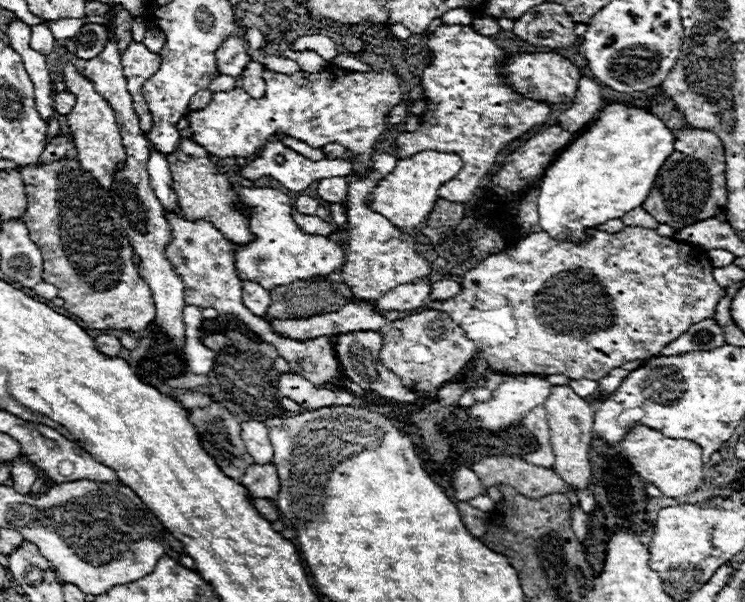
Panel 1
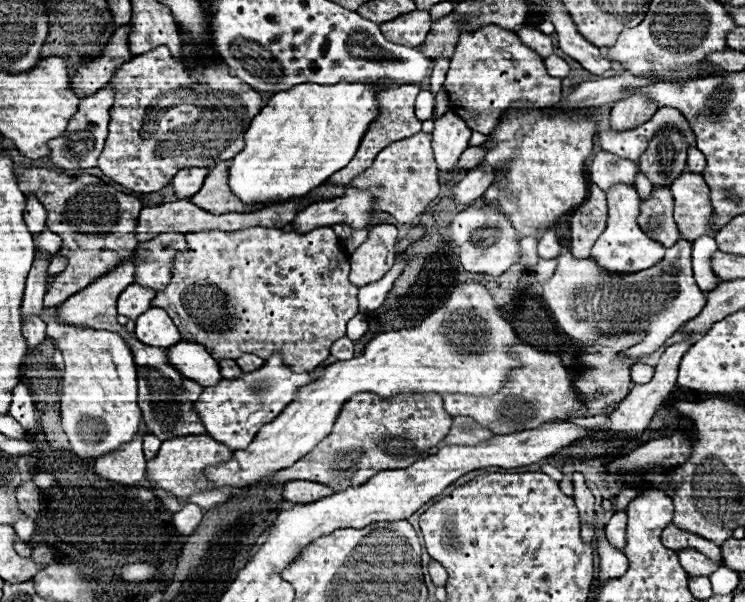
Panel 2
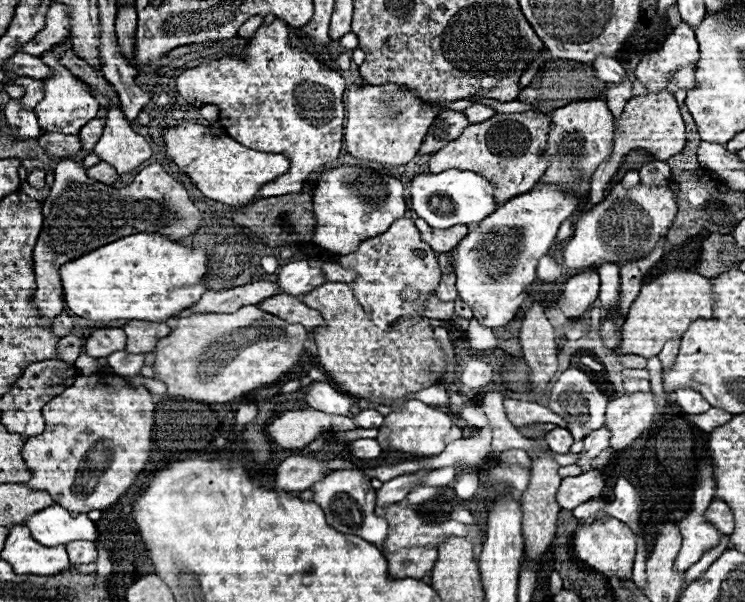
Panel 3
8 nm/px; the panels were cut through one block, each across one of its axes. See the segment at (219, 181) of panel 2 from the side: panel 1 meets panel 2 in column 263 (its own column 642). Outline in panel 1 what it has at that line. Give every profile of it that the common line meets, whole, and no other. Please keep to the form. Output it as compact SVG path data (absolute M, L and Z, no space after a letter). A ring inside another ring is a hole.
M698 128L680 130L674 140L674 154L670 154L670 158L662 164L662 170L650 190L650 198L646 198L642 208L660 224L670 224L676 230L714 218L726 204L724 168L724 148L714 132Z

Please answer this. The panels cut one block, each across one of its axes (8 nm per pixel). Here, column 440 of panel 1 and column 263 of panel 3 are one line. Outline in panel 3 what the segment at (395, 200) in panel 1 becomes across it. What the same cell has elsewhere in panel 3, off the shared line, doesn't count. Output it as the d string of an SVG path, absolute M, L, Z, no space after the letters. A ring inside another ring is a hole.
M180 122L162 132L164 152L180 170L186 170L192 184L210 200L228 206L246 206L256 200L256 192L266 182L288 172L290 162L282 154L268 154L246 148L232 140L228 134L214 134L208 126Z

